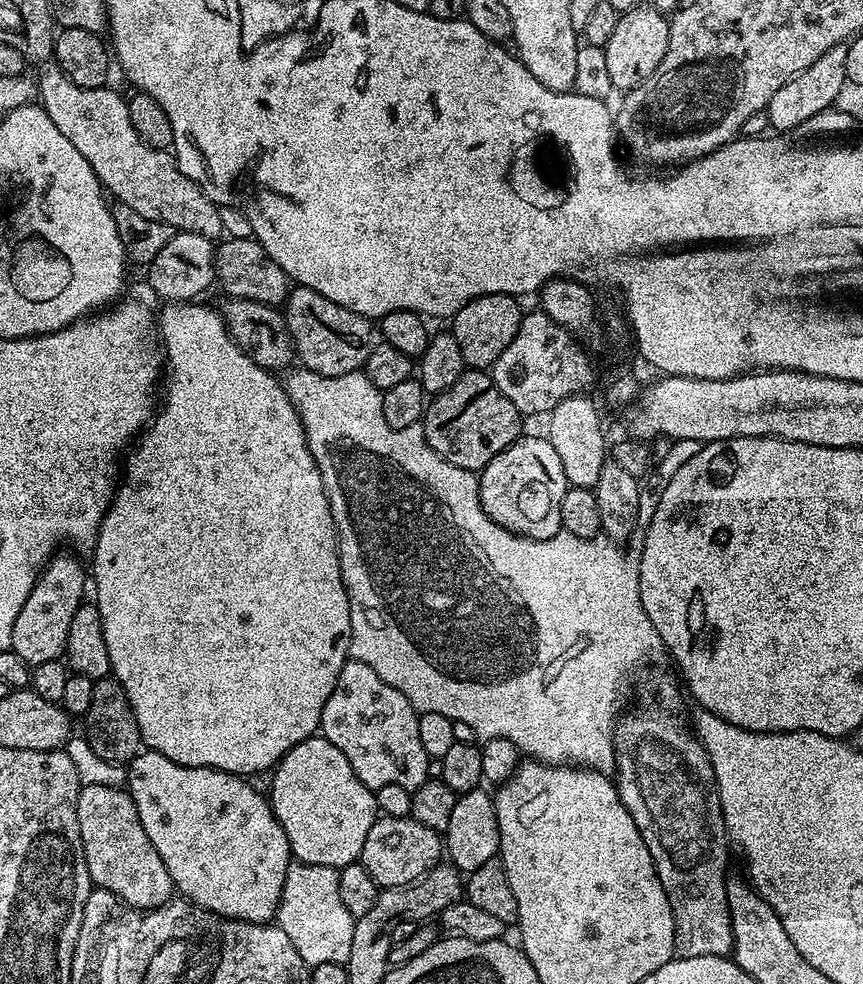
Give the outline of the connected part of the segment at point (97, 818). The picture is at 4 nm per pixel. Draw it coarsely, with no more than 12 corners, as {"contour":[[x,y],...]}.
{"contour":[[83,785],[93,885],[129,908],[173,899],[166,862],[123,787]]}

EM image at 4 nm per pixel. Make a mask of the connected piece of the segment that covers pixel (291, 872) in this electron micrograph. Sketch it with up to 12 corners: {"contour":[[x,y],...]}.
{"contour":[[288,865],[274,920],[306,965],[347,965],[339,871]]}

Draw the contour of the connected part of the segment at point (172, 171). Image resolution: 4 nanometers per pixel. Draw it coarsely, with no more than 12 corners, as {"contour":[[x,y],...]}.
{"contour":[[45,63],[55,135],[123,207],[215,241],[221,209],[112,86]]}

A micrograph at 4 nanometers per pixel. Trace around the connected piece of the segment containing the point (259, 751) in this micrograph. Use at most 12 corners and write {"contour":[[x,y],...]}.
{"contour":[[215,307],[90,580],[145,749],[241,778],[350,659],[325,473]]}

